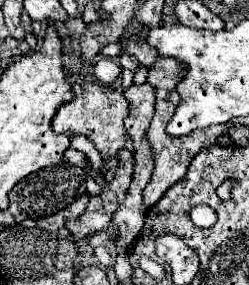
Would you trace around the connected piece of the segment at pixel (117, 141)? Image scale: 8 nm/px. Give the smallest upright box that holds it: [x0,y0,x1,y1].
[53,81,129,169]

